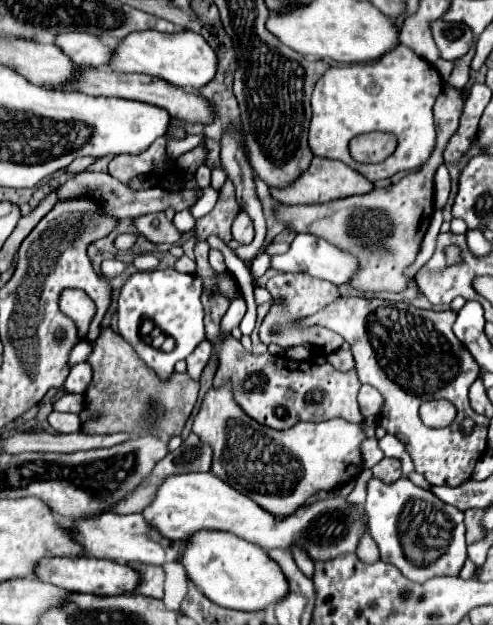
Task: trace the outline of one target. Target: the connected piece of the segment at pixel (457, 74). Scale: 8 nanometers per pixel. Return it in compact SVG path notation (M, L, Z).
M469 49L469 53L467 53L465 57L459 57L459 59L455 61L453 73L451 73L451 77L447 79L447 83L453 85L455 89L463 89L465 83L469 81L469 63L471 63L471 59L473 59L473 53L475 53L475 49Z

